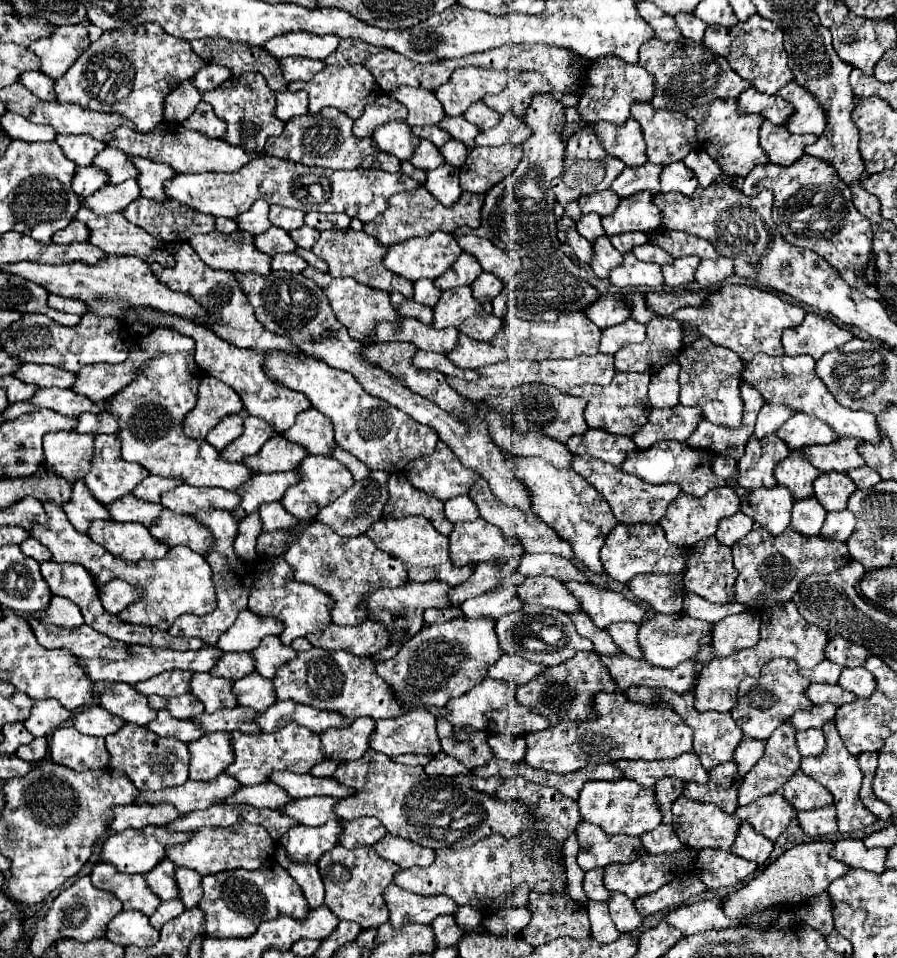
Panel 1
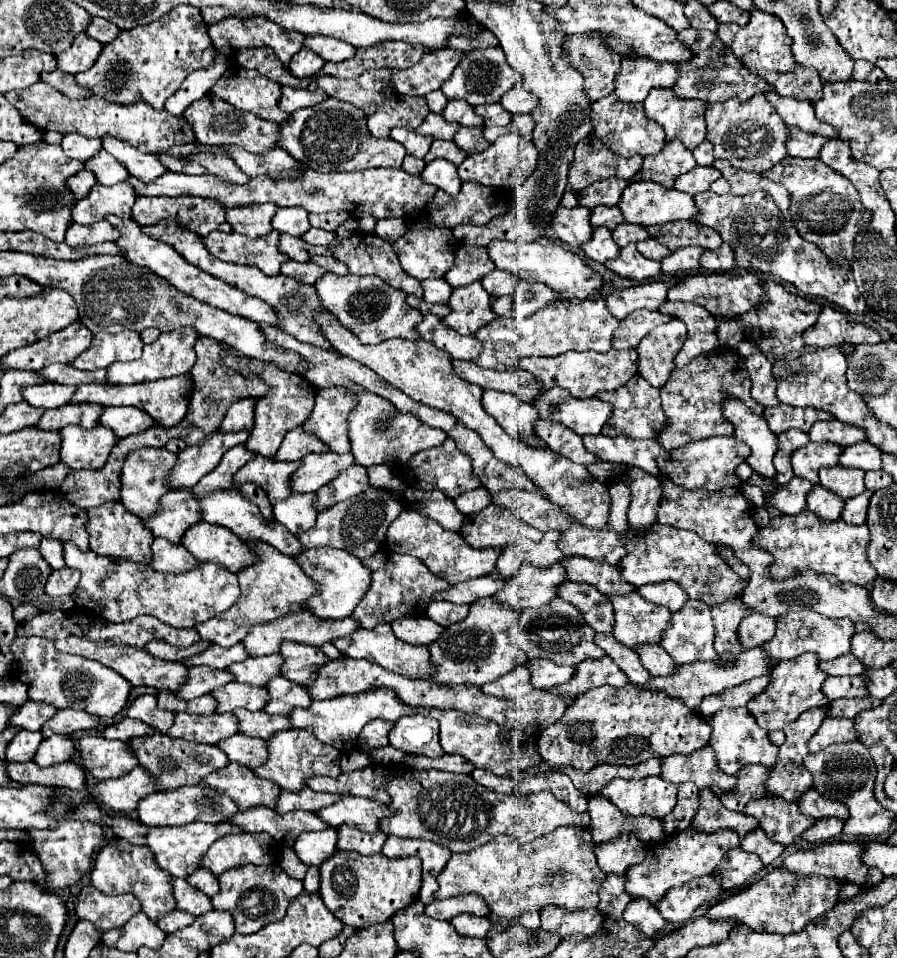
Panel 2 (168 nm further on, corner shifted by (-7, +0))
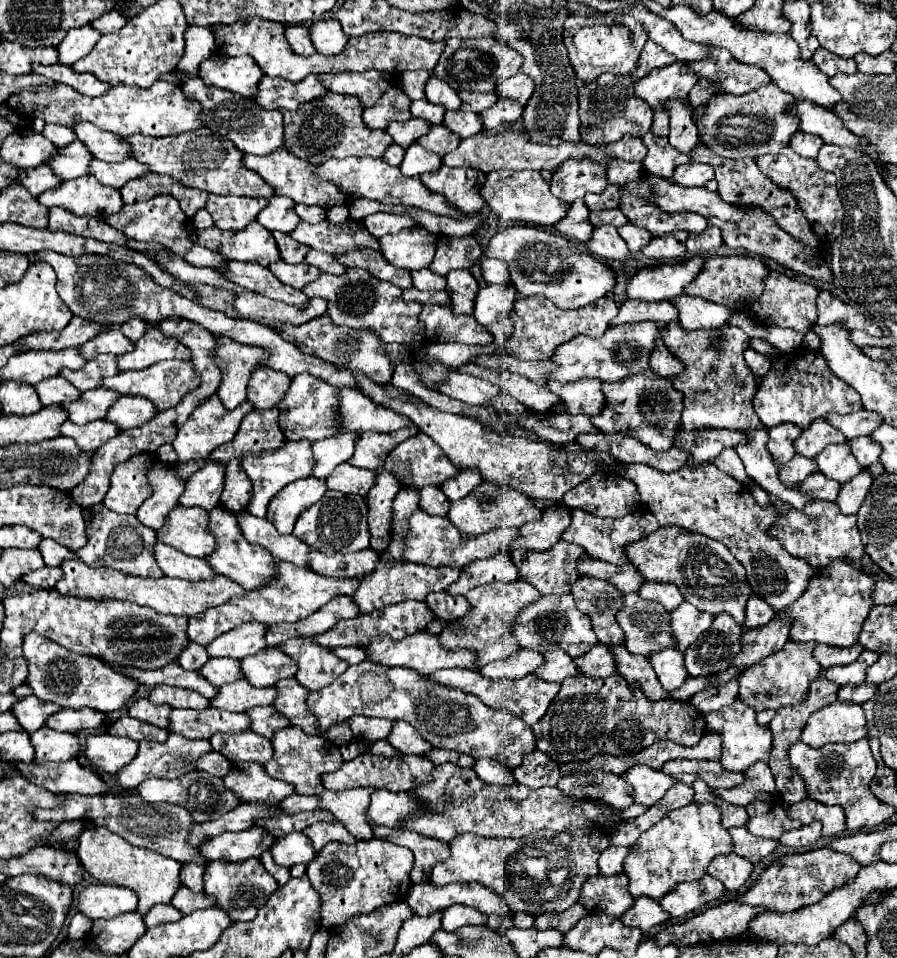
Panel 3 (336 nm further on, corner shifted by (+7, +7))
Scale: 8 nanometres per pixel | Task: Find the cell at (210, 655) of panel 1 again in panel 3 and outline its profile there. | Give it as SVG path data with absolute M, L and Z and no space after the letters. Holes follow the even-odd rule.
M242 624L226 634L220 634L216 640L212 640L206 646L206 652L212 658L226 656L226 658L242 660L244 656L256 654L262 648L266 648L264 632L266 632L266 624Z

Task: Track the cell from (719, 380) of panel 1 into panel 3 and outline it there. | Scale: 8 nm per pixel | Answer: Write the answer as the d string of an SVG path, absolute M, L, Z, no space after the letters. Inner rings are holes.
M744 430L748 442L736 446L736 452L748 472L748 476L760 484L770 496L774 496L776 500L792 506L792 508L802 508L808 500L808 496L800 494L798 486L796 488L784 488L784 484L780 484L778 480L778 466L772 462L770 452L766 450L766 442L768 442L768 432L766 430Z

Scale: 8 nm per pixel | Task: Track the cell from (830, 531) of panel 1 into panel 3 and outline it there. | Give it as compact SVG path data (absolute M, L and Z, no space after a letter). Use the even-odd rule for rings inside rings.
M864 470L858 476L854 476L848 484L844 484L840 488L840 494L838 494L838 500L836 500L840 512L842 514L856 514L860 504L866 498L870 484L872 484L872 476L868 476Z

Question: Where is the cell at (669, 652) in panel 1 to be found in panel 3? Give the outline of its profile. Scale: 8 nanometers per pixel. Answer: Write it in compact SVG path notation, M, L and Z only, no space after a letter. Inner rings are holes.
M682 602L676 610L670 612L670 634L676 642L676 650L686 652L686 648L712 624L712 616L708 612L698 610L690 602Z

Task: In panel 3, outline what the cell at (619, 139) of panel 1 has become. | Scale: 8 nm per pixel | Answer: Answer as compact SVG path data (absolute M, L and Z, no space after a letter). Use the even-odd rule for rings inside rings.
M602 74L594 84L584 84L578 92L580 100L580 136L588 144L608 144L622 140L624 134L644 136L652 128L652 110L634 96L634 82L628 76Z

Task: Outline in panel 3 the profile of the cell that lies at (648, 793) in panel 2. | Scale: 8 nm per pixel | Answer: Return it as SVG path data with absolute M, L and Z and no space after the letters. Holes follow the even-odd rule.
M634 766L628 772L624 772L622 778L632 788L632 792L630 792L632 800L636 804L644 804L644 806L656 804L666 794L666 790L674 784L674 780L670 776L666 776L660 770L648 768L648 766Z

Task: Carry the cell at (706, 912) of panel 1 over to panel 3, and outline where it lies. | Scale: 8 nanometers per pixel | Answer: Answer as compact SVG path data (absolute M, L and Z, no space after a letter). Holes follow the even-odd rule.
M828 848L808 850L802 854L786 854L770 866L766 866L760 878L744 894L736 894L734 900L750 906L762 906L768 912L794 912L804 906L816 904L834 888L844 886L848 880L856 876L858 870L860 864L856 864L850 856L832 852Z

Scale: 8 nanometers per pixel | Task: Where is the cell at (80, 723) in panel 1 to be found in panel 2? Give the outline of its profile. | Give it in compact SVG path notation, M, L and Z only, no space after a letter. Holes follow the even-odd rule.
M126 717L124 721L120 721L120 723L116 723L116 725L108 727L108 729L104 729L102 735L104 735L106 739L128 741L128 739L132 739L132 737L142 737L142 735L152 735L152 733L154 733L154 729L152 729L150 725L138 723L136 719Z

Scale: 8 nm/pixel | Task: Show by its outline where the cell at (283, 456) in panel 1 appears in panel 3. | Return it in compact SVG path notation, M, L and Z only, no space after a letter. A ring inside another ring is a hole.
M306 372L294 376L278 408L280 408L280 430L286 440L314 442L332 436L332 428L328 428L328 412L336 408L336 390L328 382Z

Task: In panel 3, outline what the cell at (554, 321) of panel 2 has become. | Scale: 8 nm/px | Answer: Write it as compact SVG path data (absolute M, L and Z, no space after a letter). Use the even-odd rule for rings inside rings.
M520 296L512 310L514 334L508 338L508 342L504 346L500 346L496 350L496 354L498 356L510 354L518 360L542 360L542 358L550 356L556 346L572 340L578 334L592 336L592 338L602 336L610 324L610 320L616 318L616 314L618 314L618 304L608 296L598 298L590 306L578 308L578 310L560 310L554 304L548 304L548 300L544 296Z

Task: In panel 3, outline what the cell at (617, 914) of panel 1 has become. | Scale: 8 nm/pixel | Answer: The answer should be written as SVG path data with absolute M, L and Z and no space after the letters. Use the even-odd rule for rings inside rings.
M642 896L642 898L634 900L634 904L620 916L620 920L628 928L638 928L642 932L650 932L652 928L670 920L670 916L660 908L658 900L648 900Z

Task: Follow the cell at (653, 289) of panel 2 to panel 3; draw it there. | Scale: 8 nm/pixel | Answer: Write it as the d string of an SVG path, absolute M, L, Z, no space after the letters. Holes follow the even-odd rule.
M690 258L680 264L662 264L640 270L626 286L626 296L640 300L668 300L682 294L682 290L696 278L702 258Z

